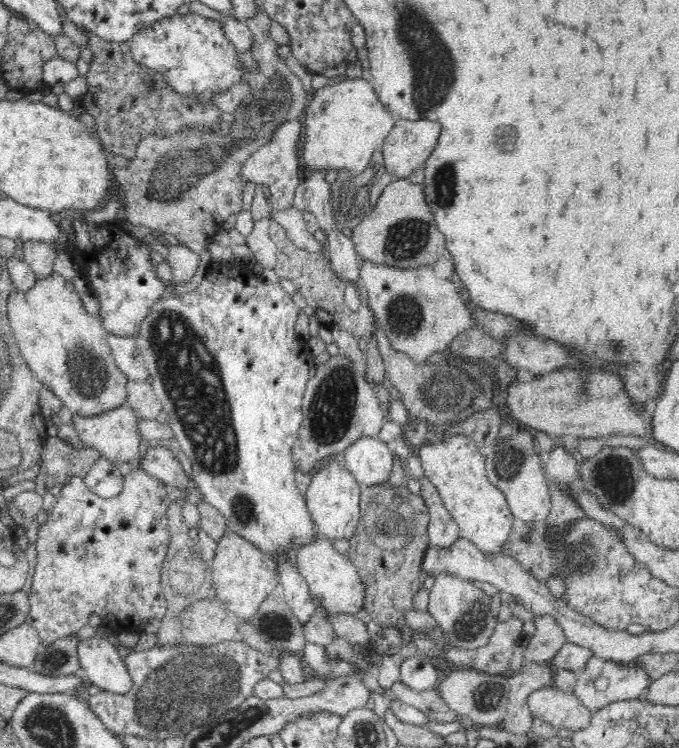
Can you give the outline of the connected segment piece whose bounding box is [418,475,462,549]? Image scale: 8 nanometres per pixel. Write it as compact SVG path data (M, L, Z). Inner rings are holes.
M423 475L419 480L424 506L428 509L427 535L430 544L447 549L452 542L460 539L459 528L450 511L446 509L436 486Z

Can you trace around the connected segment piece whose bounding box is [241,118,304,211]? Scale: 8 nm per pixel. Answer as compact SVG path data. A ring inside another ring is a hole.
M302 118L294 119L276 127L270 142L260 146L256 153L249 155L241 169L244 186L248 182L256 185L258 192L264 185L270 188L270 203L274 211L286 210L293 204L296 188L300 185L301 160L298 159L301 137L304 134Z

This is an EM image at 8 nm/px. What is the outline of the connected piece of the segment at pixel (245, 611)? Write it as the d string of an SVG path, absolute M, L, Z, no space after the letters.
M226 532L217 541L211 573L216 599L224 603L232 615L240 616L239 618L252 618L252 614L260 608L262 600L265 600L278 584L276 570L266 554L234 532Z

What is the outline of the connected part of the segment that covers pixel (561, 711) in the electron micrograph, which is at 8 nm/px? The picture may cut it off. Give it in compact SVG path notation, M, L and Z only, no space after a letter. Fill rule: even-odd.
M551 685L532 692L528 705L532 717L540 717L557 730L567 728L574 732L584 729L594 714L581 704L574 692Z

